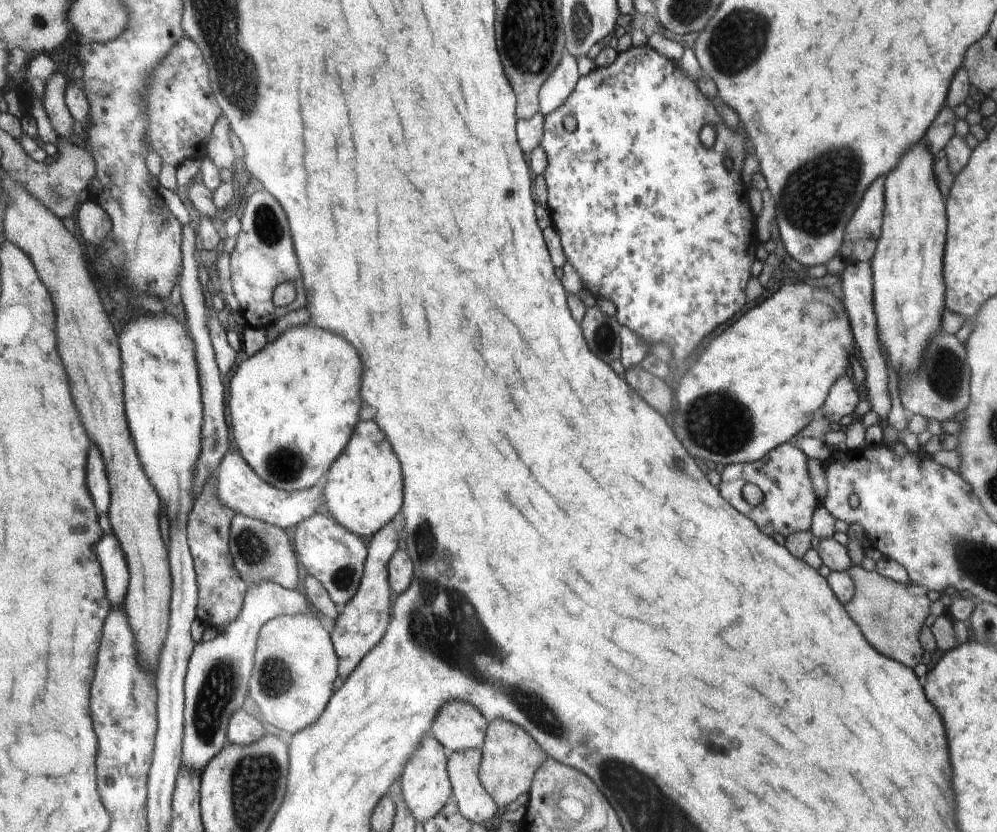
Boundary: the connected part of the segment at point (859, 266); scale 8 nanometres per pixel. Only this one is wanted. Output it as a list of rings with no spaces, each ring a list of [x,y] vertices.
[[[870,261],[847,263],[842,272],[841,283],[843,286],[843,305],[853,325],[854,336],[857,338],[859,358],[864,369],[865,399],[870,404],[870,411],[878,414],[881,421],[887,420],[891,411],[890,395],[888,392],[888,375],[886,374],[886,361],[880,351],[877,320],[873,307],[873,272]]]

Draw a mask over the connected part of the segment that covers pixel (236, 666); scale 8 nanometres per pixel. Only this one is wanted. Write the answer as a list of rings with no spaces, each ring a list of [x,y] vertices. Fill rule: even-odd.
[[[262,581],[260,584],[252,583],[249,585],[248,592],[244,598],[242,614],[237,620],[225,627],[224,632],[218,634],[215,639],[211,641],[201,640],[197,643],[186,679],[187,707],[185,710],[186,732],[183,749],[183,770],[194,769],[199,773],[204,772],[210,761],[231,744],[229,739],[231,720],[239,710],[243,709],[242,702],[246,700],[246,692],[249,691],[248,678],[252,674],[256,640],[258,640],[258,632],[260,632],[261,626],[280,615],[297,615],[302,613],[315,613],[302,589],[287,589],[272,581]]]

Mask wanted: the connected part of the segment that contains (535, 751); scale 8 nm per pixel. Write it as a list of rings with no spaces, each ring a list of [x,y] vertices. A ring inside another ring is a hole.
[[[497,719],[489,722],[487,736],[481,749],[479,779],[486,792],[492,796],[499,809],[514,802],[518,794],[529,792],[538,769],[548,760],[548,755],[537,741],[521,726],[513,722]]]

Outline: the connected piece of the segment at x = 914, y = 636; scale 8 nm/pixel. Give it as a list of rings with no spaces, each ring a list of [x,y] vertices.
[[[854,564],[846,572],[851,574],[855,584],[854,596],[844,606],[848,616],[858,625],[872,648],[888,658],[914,668],[922,661],[924,653],[918,634],[930,615],[931,601],[926,595],[928,590],[910,580],[900,583]]]

